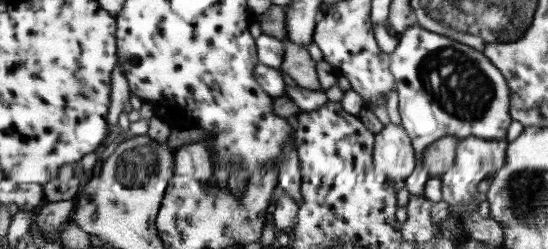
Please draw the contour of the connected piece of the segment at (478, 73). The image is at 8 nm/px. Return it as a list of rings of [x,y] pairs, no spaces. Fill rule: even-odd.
[[[418,24],[399,34],[398,40],[398,47],[391,54],[397,81],[398,110],[413,142],[418,164],[405,181],[405,188],[411,194],[428,195],[427,185],[432,177],[423,168],[423,157],[428,148],[446,136],[454,136],[457,140],[473,137],[504,141],[511,121],[510,91],[489,57],[460,41],[430,32]]]

